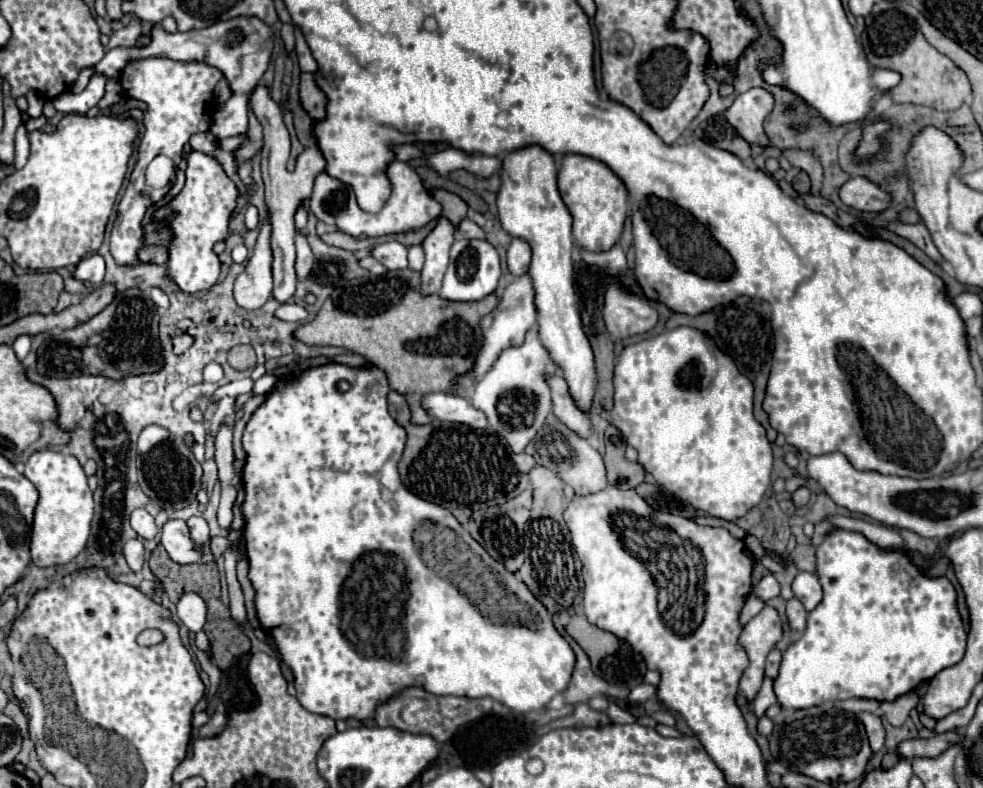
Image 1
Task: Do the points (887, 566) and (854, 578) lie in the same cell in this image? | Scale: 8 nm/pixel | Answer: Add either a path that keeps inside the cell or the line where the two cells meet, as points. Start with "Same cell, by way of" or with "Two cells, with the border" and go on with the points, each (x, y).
Same cell, by way of (857, 560)

